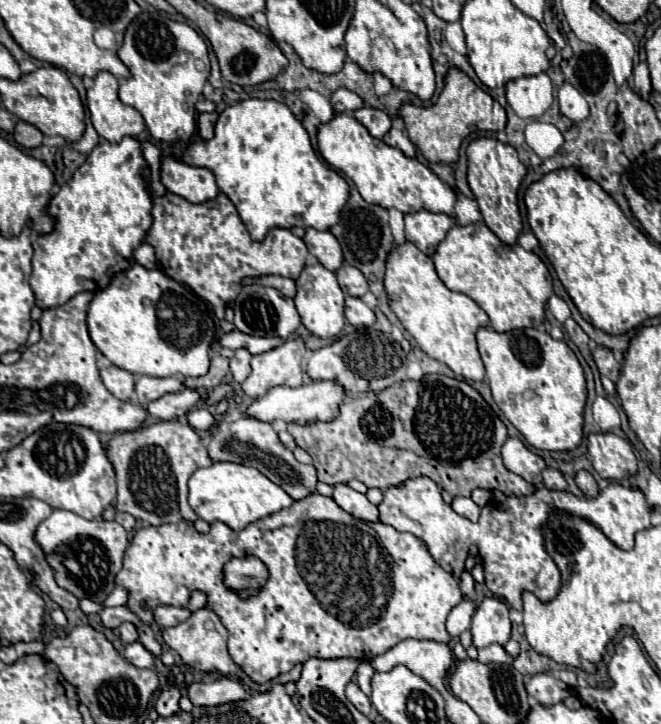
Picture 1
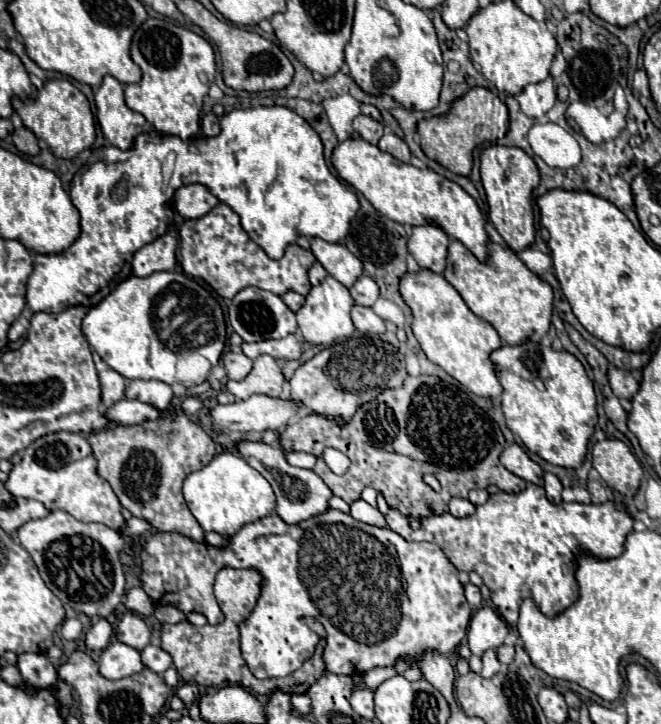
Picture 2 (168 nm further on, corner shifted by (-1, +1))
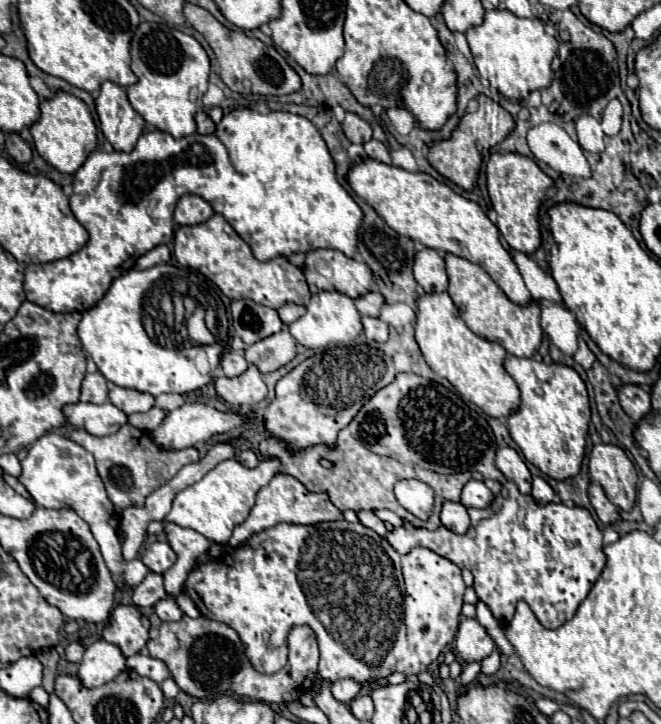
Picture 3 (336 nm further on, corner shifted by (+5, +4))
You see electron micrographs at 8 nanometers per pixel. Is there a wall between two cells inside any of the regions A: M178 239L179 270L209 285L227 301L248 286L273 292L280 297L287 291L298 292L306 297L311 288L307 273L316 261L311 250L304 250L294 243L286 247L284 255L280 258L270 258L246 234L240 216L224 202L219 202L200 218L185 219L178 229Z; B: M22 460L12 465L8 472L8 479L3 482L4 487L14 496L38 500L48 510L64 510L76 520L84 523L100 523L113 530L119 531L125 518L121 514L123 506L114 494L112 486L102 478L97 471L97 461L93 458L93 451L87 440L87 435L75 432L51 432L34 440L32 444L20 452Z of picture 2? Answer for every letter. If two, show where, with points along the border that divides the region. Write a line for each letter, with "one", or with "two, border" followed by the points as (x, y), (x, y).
A: one
B: one

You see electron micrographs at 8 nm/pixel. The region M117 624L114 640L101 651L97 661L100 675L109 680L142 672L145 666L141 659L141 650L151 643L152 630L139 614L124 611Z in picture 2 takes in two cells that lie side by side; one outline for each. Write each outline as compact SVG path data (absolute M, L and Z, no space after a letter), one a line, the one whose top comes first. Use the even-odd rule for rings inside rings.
M124 611L120 614L117 624L118 627L114 630L114 640L128 644L138 651L150 645L152 630L139 614Z
M112 640L109 646L101 651L97 662L100 675L109 680L118 680L136 674L145 668L141 651L117 640Z

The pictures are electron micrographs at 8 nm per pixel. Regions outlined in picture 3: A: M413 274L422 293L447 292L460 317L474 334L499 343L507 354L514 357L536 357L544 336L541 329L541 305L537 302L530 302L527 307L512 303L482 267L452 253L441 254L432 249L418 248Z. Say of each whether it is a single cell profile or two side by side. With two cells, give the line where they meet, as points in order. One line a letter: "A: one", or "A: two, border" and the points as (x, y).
A: two, border (443, 254), (442, 257), (448, 277), (447, 291)

